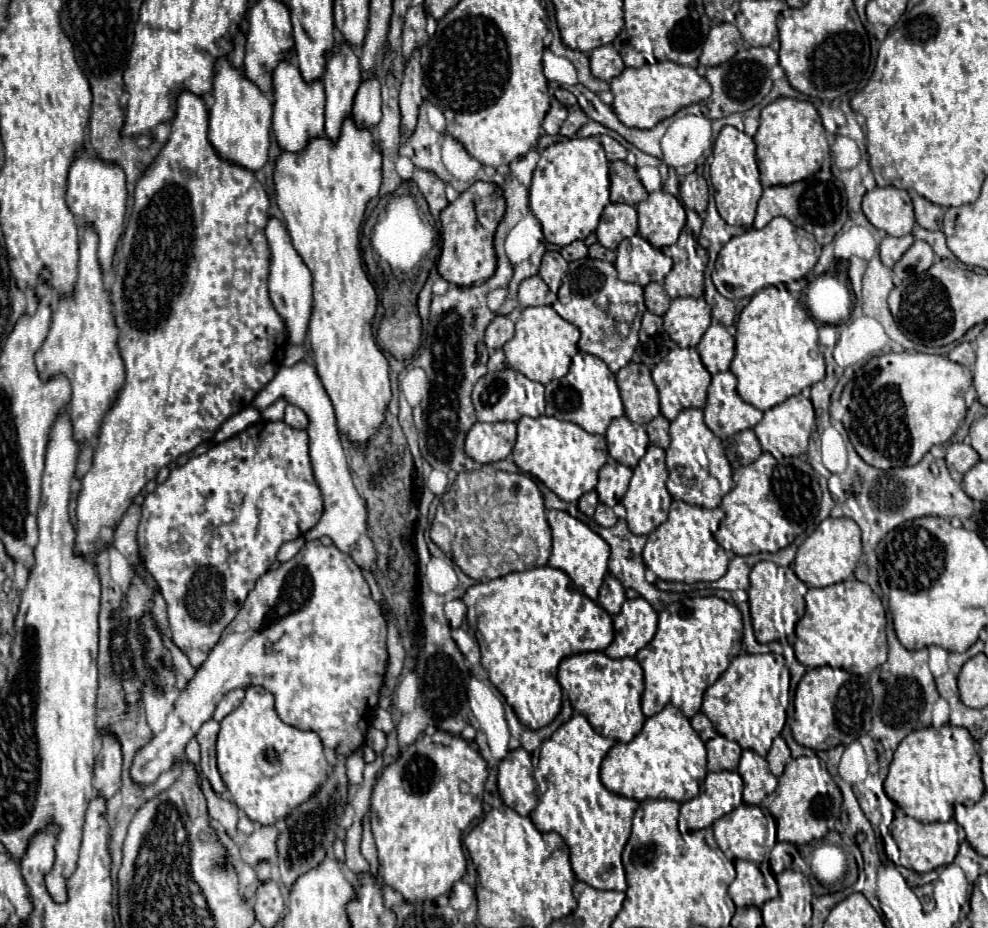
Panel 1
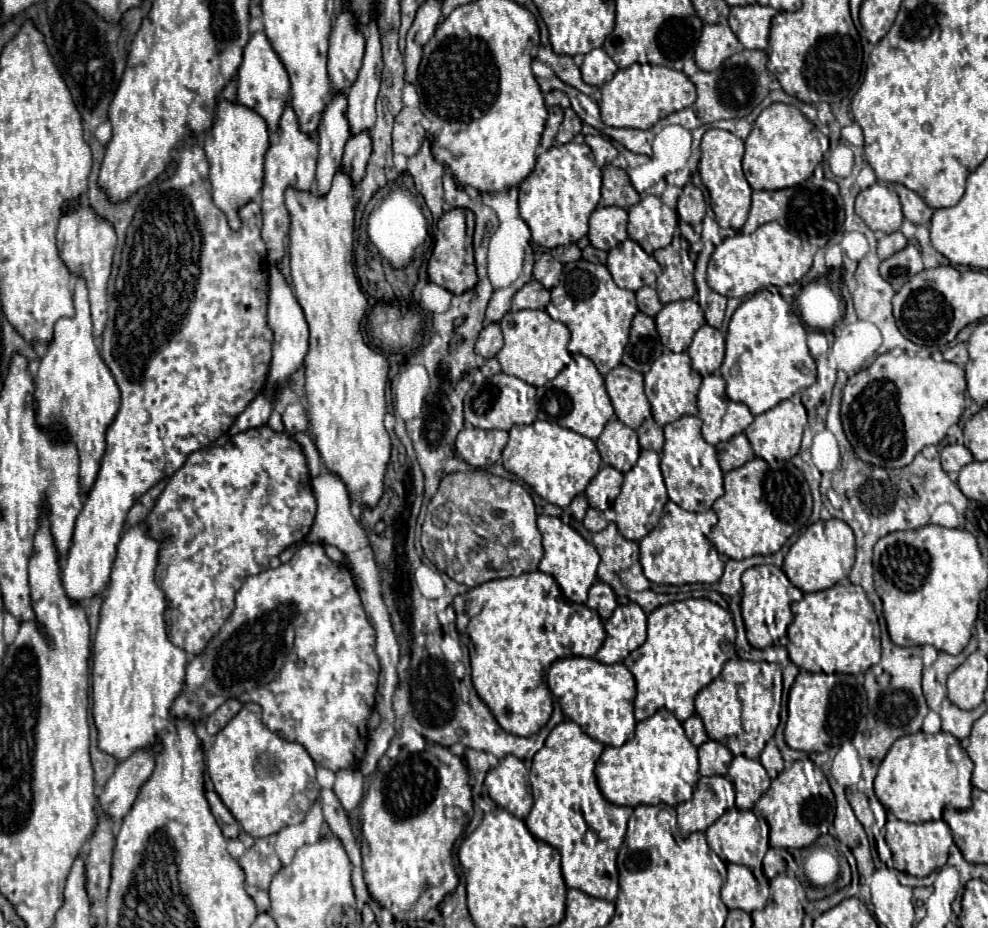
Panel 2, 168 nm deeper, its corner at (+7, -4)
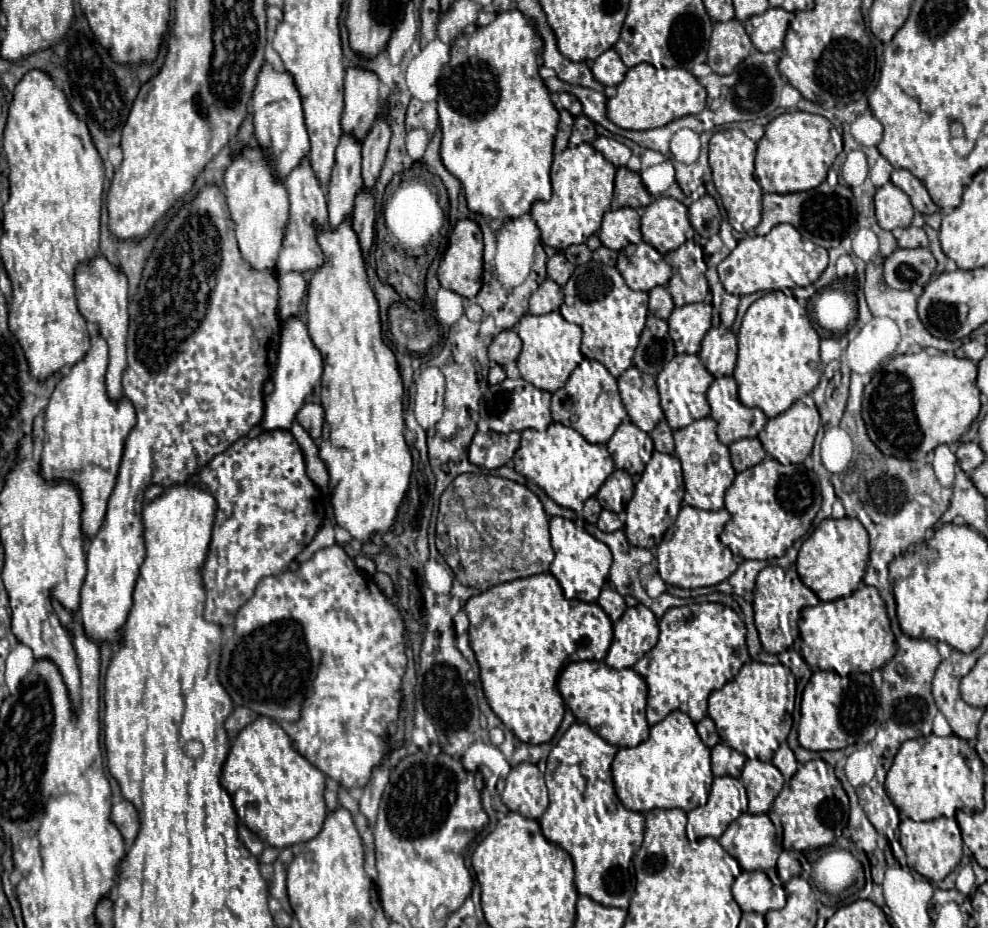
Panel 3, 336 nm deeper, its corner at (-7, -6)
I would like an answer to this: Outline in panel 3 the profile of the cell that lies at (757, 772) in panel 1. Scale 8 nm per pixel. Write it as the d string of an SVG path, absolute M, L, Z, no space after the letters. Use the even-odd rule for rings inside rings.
M748 760L744 764L740 780L748 792L750 814L766 814L784 786L784 778L778 772L778 768L762 760Z

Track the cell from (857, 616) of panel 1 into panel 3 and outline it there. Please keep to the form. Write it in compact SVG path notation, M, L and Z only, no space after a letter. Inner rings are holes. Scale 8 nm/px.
M862 586L848 598L820 602L802 610L798 620L802 640L818 656L818 668L838 672L840 676L854 672L872 672L882 668L894 654L894 634L886 614L886 604L874 586Z

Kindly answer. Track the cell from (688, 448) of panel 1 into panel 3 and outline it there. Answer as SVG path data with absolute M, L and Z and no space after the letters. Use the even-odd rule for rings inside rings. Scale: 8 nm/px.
M708 416L708 418L700 418L692 422L686 428L676 430L674 444L676 444L674 454L680 458L680 464L684 470L684 486L686 486L684 502L700 510L722 510L724 494L734 482L736 472L730 464L728 446L722 444L716 436L716 422Z

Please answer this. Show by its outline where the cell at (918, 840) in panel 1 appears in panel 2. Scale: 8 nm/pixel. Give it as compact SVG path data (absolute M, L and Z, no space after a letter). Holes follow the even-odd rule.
M890 816L886 822L886 842L892 850L894 868L900 872L906 872L910 876L918 876L918 878L928 876L934 870L940 870L948 860L950 846L954 844L952 832L944 820L910 824L910 822L902 822L894 816Z

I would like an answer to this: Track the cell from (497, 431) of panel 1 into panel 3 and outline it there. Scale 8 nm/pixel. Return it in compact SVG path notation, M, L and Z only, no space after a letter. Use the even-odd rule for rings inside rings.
M476 432L468 448L468 460L480 468L496 470L504 466L520 446L520 434L498 434L498 432Z

